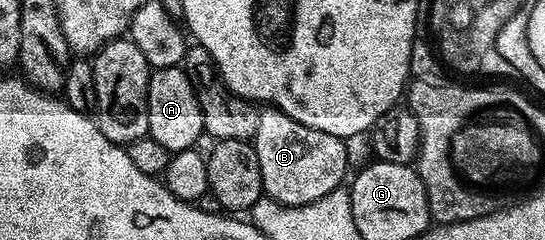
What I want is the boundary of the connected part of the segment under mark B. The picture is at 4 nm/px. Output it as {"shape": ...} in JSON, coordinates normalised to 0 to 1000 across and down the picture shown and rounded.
{"shape":[[[475,454],[462,604],[470,667],[477,667],[483,796],[523,858],[556,858],[578,842],[587,817],[622,788],[637,754],[637,596],[602,550],[560,525],[519,458]]]}

